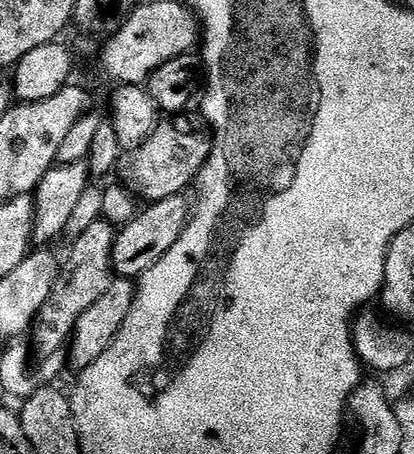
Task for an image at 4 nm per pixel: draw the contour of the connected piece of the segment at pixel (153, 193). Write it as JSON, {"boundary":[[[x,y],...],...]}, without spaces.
{"boundary":[[[161,120],[156,130],[139,147],[127,150],[118,166],[123,187],[144,203],[181,196],[185,192],[183,189],[195,182],[212,153],[211,140],[205,134],[203,137],[200,133],[187,133],[168,121],[171,120]]]}

